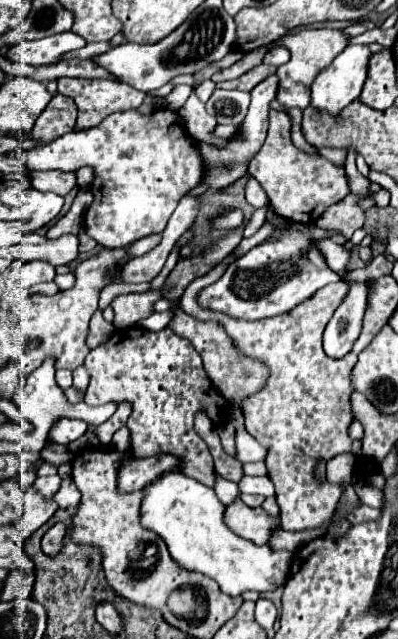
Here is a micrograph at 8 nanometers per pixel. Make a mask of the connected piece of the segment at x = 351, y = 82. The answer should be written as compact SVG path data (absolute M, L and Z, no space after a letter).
M347 46L333 62L329 68L325 68L313 82L311 86L311 106L317 110L327 112L331 118L339 118L343 108L349 106L353 100L359 98L365 76L367 76L367 58L371 56L367 46Z

